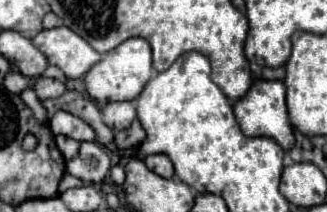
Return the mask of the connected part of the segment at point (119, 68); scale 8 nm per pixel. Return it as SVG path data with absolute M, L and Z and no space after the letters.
M142 37L126 39L126 43L120 43L114 51L108 51L102 61L98 61L88 73L86 73L86 91L88 95L100 103L106 105L110 101L132 101L140 95L144 85L152 77L152 49L150 43Z

